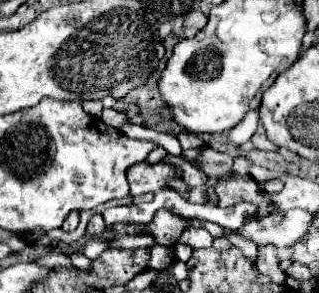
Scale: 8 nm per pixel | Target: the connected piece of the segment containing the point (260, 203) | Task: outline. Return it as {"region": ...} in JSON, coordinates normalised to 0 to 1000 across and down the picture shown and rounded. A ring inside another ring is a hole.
{"region":[[[765,536],[737,539],[737,597],[724,611],[699,611],[674,631],[674,659],[687,672],[687,706],[724,706],[755,686],[781,686],[806,706],[812,741],[837,741],[850,727],[868,727],[868,713],[850,713],[850,686],[837,679],[831,652],[793,611],[781,611],[784,567],[743,567],[784,560],[784,549]],[[749,573],[749,597],[743,597]]]}

